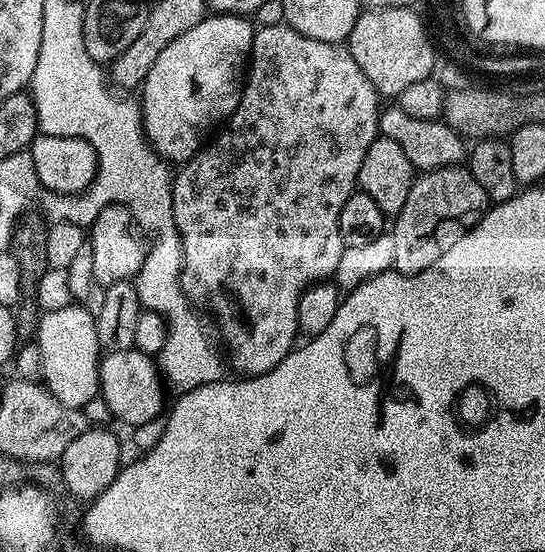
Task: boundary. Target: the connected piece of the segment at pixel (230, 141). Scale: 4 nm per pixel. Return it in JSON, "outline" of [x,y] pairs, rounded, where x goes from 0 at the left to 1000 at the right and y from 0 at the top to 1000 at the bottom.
{"outline":[[[527,42],[503,49],[475,49],[462,63],[462,101],[451,127],[451,145],[440,163],[440,192],[415,221],[420,234],[398,255],[383,254],[367,275],[328,301],[330,313],[327,306],[316,332],[316,388],[334,447],[330,524],[361,562],[383,560],[389,565],[389,574],[411,609],[409,630],[415,634],[417,652],[424,667],[428,661],[440,674],[435,678],[479,683],[488,672],[510,665],[517,650],[525,650],[525,643],[536,638],[547,618],[543,580],[547,542],[554,538],[554,527],[615,496],[620,469],[628,469],[635,449],[624,424],[624,384],[635,361],[642,361],[646,351],[655,348],[664,288],[672,288],[679,259],[686,259],[697,239],[701,188],[697,190],[695,181],[699,183],[699,178],[679,143],[664,136],[664,121],[650,114],[650,100],[642,100],[637,80],[591,78],[591,71],[569,71],[534,53]]]}

